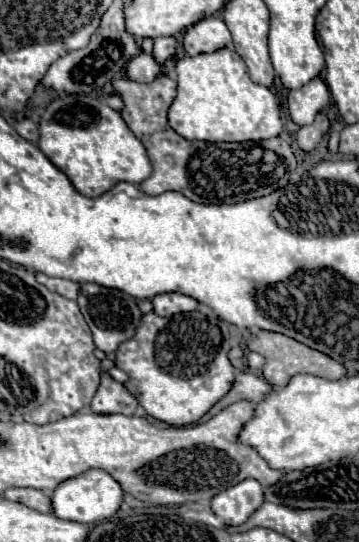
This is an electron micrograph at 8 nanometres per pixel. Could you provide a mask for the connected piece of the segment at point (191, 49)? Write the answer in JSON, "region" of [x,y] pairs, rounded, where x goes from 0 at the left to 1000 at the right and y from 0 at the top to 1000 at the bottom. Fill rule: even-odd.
{"region":[[[585,30],[585,33],[568,33],[568,37],[546,41],[540,48],[529,48],[513,63],[507,81],[513,81],[513,96],[524,103],[546,103],[563,96],[602,96],[613,89],[641,89],[646,70],[641,70],[641,55],[618,41],[618,33]]]}

